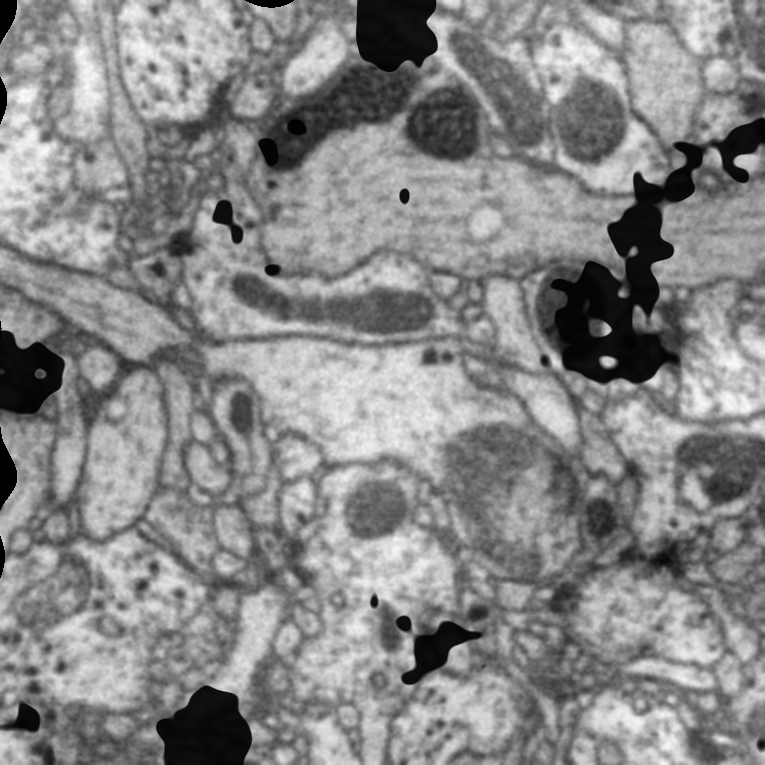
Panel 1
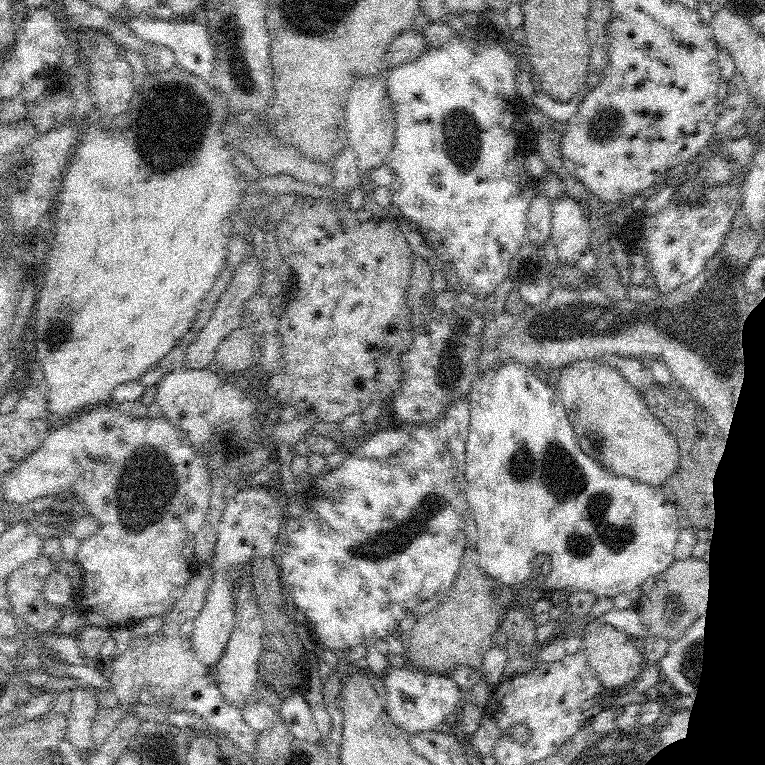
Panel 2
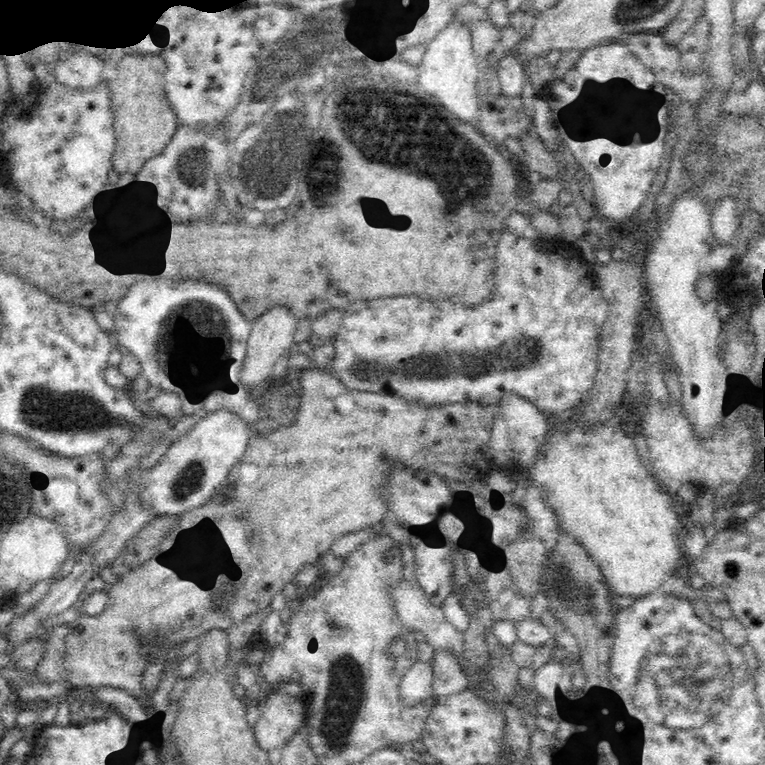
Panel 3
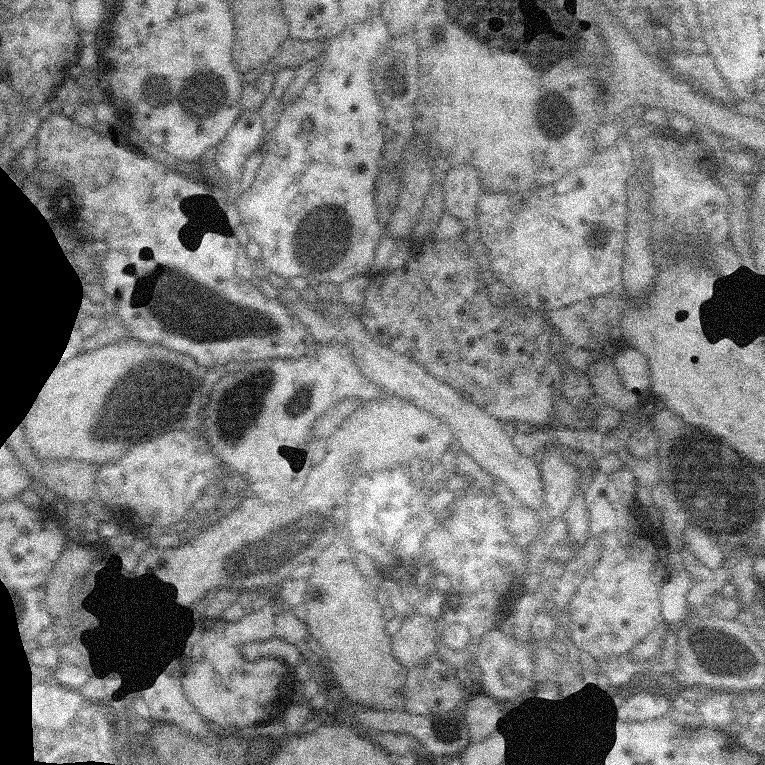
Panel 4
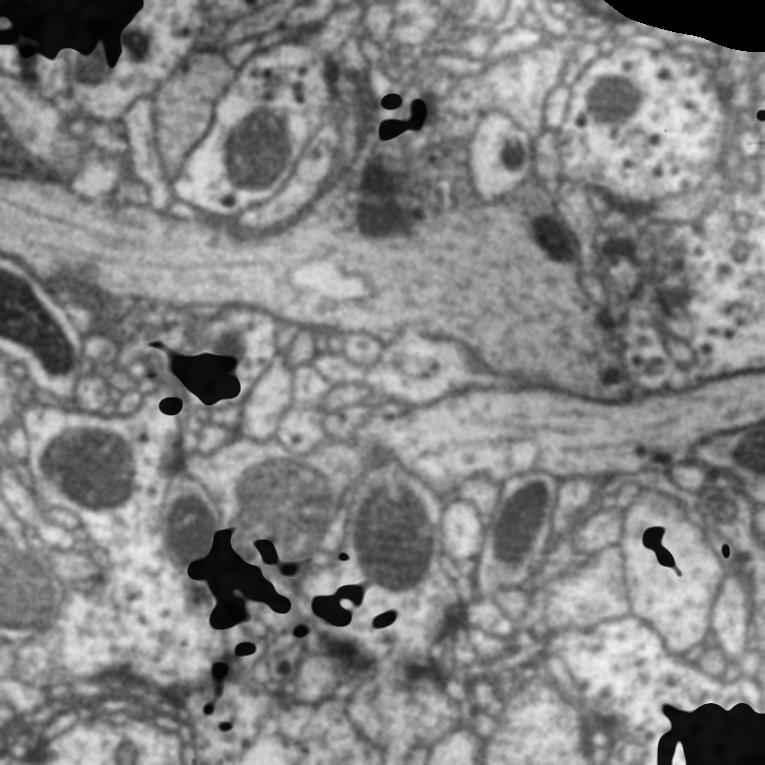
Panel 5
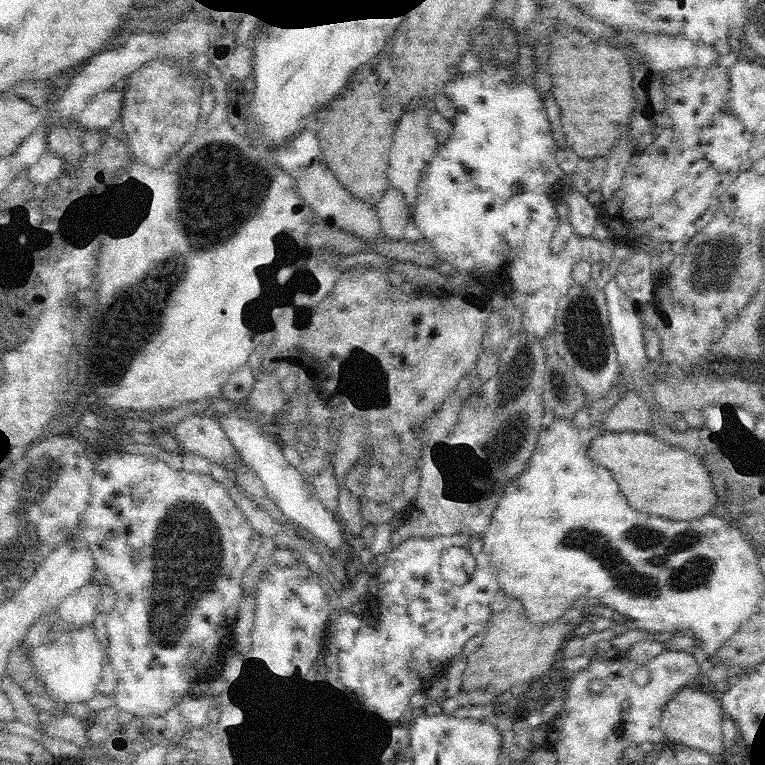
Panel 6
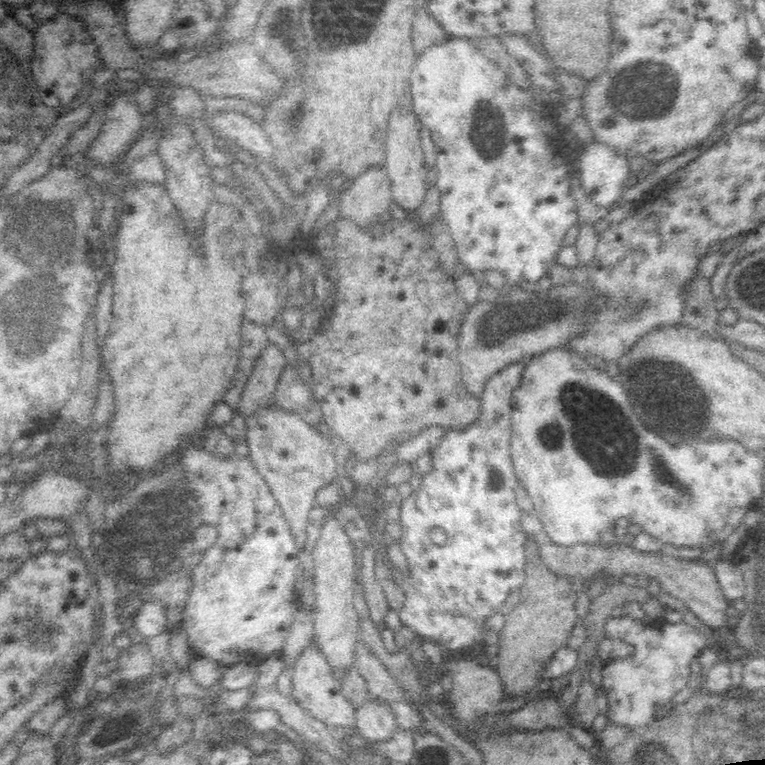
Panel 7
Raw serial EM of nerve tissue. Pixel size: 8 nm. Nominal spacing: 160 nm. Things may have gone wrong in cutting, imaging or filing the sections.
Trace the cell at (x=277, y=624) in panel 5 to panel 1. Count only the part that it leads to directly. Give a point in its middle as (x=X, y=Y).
(x=514, y=596)

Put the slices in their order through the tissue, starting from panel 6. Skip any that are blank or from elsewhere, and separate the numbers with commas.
6, 2, 7, 4, 3, 1, 5

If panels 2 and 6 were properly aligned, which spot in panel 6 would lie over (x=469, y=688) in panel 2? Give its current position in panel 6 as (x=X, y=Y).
(x=518, y=729)

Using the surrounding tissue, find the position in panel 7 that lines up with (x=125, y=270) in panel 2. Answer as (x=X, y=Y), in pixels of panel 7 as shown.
(x=181, y=273)

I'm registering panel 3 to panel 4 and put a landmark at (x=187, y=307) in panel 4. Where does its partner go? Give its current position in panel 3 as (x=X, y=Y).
(x=59, y=403)

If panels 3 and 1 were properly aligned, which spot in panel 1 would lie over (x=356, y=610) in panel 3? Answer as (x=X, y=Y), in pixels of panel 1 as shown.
(x=380, y=566)

